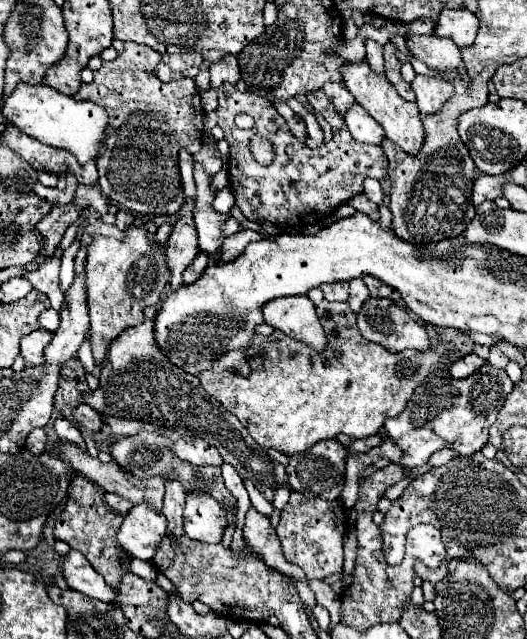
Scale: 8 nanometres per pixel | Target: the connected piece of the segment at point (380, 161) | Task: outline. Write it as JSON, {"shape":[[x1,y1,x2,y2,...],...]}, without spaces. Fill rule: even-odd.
{"shape":[[227,82,217,90,217,98,217,126,223,128,225,140,229,142,229,188,235,194,235,204,249,220,263,218,279,228,301,230,309,224,317,224,329,218,341,204,361,194,365,178,381,180,387,176,387,158,383,154,383,148,357,142,349,134,343,118,333,110,333,104,323,90,307,94,315,112,325,114,325,120,333,130,333,140,317,150,301,144,291,134,287,122,283,120,283,116,279,116,269,100,251,92,239,92,233,84],[241,112,253,116,255,126,251,130,239,130,235,126,233,118],[253,134,265,136,273,142,275,160,271,166,261,166,253,158,249,150,249,138]]}

